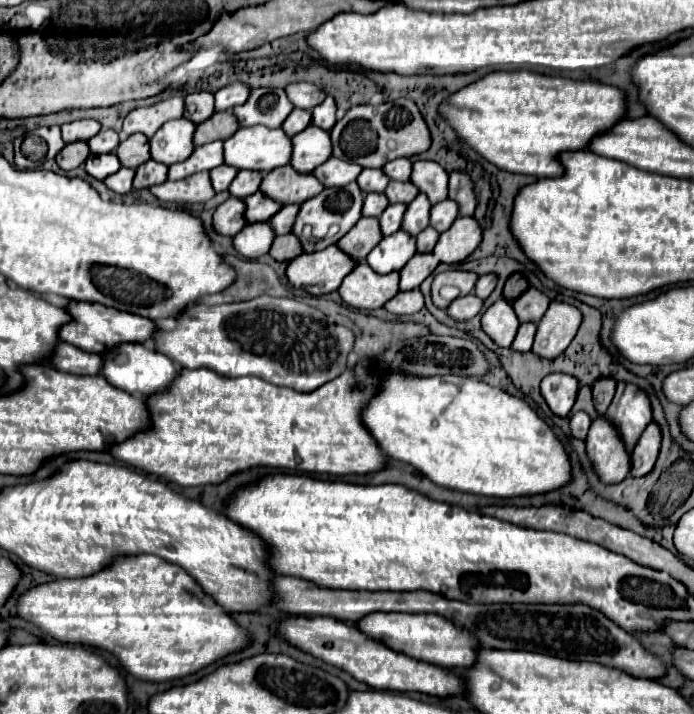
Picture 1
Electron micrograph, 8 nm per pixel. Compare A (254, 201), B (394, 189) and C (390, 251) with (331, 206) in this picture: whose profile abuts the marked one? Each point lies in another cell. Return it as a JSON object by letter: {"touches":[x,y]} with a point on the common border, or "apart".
{"A":"apart","B":"apart","C":"apart"}

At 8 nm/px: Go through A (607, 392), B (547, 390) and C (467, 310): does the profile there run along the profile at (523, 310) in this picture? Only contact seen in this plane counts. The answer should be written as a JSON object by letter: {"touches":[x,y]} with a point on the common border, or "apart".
{"A":"apart","B":"apart","C":"apart"}

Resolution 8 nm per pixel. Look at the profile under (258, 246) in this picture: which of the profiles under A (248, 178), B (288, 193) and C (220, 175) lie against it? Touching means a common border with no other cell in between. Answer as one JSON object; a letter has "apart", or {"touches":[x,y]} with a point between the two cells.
{"A":"apart","B":"apart","C":"apart"}

